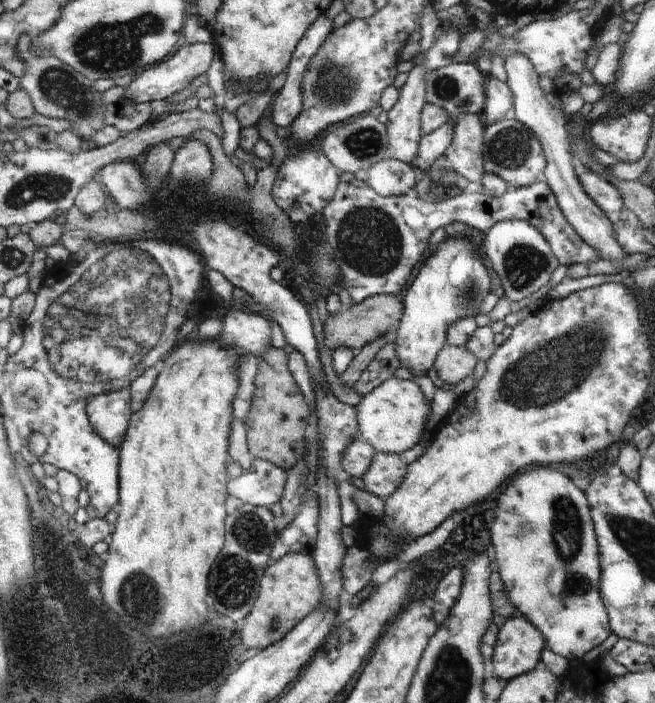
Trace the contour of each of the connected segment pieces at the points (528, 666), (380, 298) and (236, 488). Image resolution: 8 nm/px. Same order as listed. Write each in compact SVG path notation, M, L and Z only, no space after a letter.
M516 613L507 618L499 628L496 646L492 649L490 656L490 661L493 664L490 673L509 682L518 675L534 670L536 664L540 662L540 654L544 649L545 642L542 633L524 615Z
M374 295L364 299L353 307L345 308L341 313L329 315L329 320L323 324L325 344L332 350L338 347L357 349L386 333L393 332L395 334L399 328L403 310L402 300L398 296Z
M254 458L250 470L229 479L227 491L245 504L270 508L283 495L287 472L266 459Z

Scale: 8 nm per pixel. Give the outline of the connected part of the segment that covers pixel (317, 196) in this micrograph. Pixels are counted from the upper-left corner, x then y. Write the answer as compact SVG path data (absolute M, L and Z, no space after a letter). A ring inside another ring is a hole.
M310 147L289 152L280 165L276 178L271 188L274 202L288 215L292 223L304 222L310 216L318 214L332 200L338 184L340 171L324 156L320 150L310 150Z

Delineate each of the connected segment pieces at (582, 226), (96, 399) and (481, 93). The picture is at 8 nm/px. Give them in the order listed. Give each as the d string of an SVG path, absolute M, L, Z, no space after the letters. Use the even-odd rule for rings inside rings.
M522 53L508 55L505 58L505 69L507 72L505 83L513 94L514 119L527 126L540 142L547 162L543 173L546 176L546 182L553 190L562 214L582 237L582 240L597 250L601 259L621 263L622 258L628 255L620 248L613 236L611 224L613 218L606 216L605 212L588 196L580 184L575 166L572 165L574 157L571 151L570 130L566 127L567 116L546 101L544 91L538 85L540 76L526 55Z
M129 388L106 390L87 400L86 412L92 428L115 449L123 443L131 414Z
M474 61L450 63L445 67L428 71L425 74L425 95L428 103L438 105L448 112L450 117L462 113L481 115L485 105L485 78Z

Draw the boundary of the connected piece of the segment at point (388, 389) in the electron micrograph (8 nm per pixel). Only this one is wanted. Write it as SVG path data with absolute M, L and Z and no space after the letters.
M392 377L379 384L372 392L358 397L357 423L359 436L375 451L401 455L428 436L426 424L431 414L431 403L426 400L415 380Z

